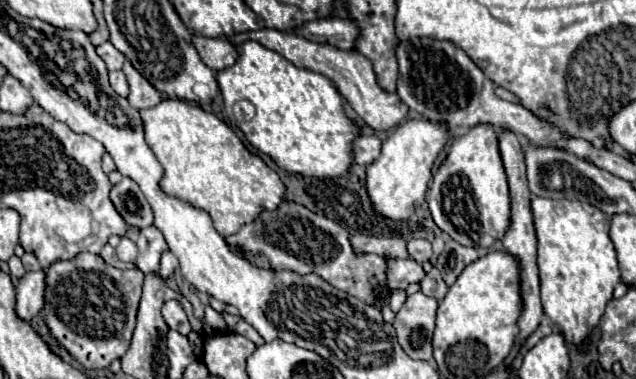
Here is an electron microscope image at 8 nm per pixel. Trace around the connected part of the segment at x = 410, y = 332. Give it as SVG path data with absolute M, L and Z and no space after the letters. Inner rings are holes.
M422 292L408 296L400 312L396 314L394 328L398 344L414 360L432 360L432 336L436 322L438 302Z

